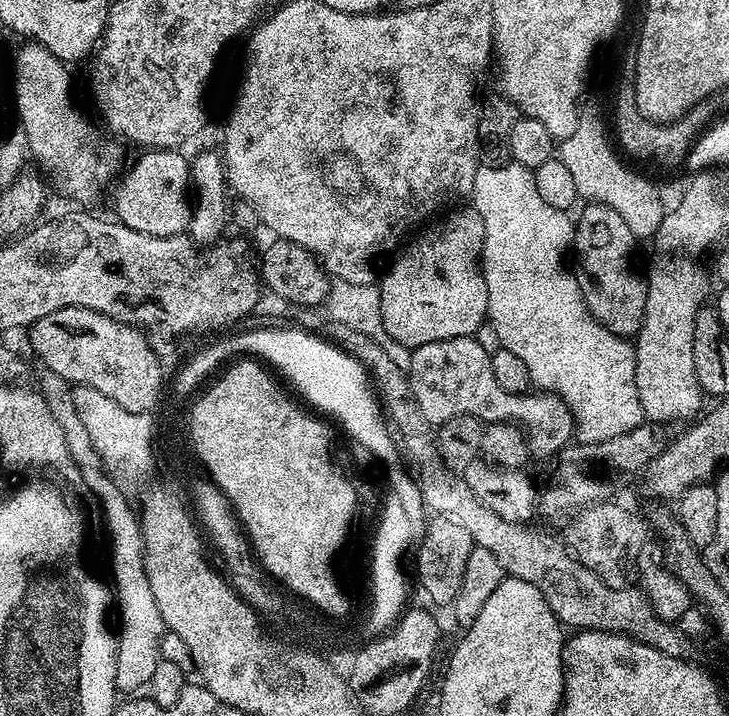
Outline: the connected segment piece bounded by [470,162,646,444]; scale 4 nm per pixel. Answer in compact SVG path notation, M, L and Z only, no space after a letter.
M515 162L500 164L497 168L477 167L474 174L474 186L470 197L471 207L482 218L484 227L484 251L482 253L482 271L484 281L486 282L486 294L488 295L488 320L494 324L498 330L501 339L501 346L506 350L518 354L522 362L526 365L526 370L530 370L530 378L533 385L541 392L551 392L553 396L560 396L568 404L569 410L572 411L576 418L578 436L585 444L601 444L610 438L618 438L618 434L626 434L634 430L642 423L645 423L646 417L642 408L642 402L638 396L638 386L636 385L636 350L627 339L614 335L606 326L602 326L590 314L586 306L584 296L580 293L580 287L576 281L575 275L571 271L564 269L564 255L569 255L572 247L572 238L574 235L574 220L568 212L558 210L550 206L541 196L538 195L538 188L534 186L532 177L533 169L523 168Z

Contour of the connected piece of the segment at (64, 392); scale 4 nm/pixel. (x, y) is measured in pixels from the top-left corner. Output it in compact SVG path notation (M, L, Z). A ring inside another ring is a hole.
M41 367L39 369L38 390L44 397L44 401L54 417L54 422L62 428L63 437L66 438L68 455L71 463L75 464L83 484L93 490L95 496L102 504L102 512L106 524L112 531L112 580L114 585L114 604L120 607L120 632L118 628L118 639L116 641L116 690L120 694L136 694L139 688L147 689L154 678L154 666L158 666L161 660L160 644L166 631L162 614L158 611L158 602L154 602L154 593L150 591L150 578L146 578L146 566L144 565L144 535L140 529L140 516L132 510L131 504L124 497L125 489L104 468L101 456L93 448L90 442L90 434L86 431L81 418L78 416L77 408L74 406L71 385L60 374Z

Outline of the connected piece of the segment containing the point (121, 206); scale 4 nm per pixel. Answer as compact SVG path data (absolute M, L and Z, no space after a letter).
M157 148L145 151L143 154L140 154L144 156L138 157L132 165L130 165L131 163L127 165L126 171L119 177L118 183L120 182L120 185L117 186L116 197L112 200L113 206L116 207L116 214L114 216L117 221L129 227L130 230L138 230L142 234L150 234L151 236L178 236L187 233L188 223L192 217L192 204L190 203L190 160L187 155L184 157L182 153L183 151L171 148Z

